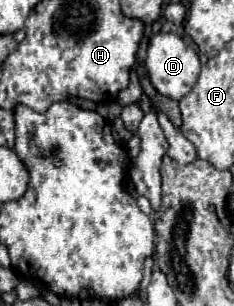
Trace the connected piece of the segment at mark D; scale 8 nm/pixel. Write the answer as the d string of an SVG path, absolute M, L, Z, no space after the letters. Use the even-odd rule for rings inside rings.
M160 32L160 34L156 34L150 40L148 58L146 58L146 70L148 70L148 76L150 76L152 86L162 96L168 96L172 100L180 100L196 84L198 74L200 74L200 60L198 60L198 54L180 36Z

